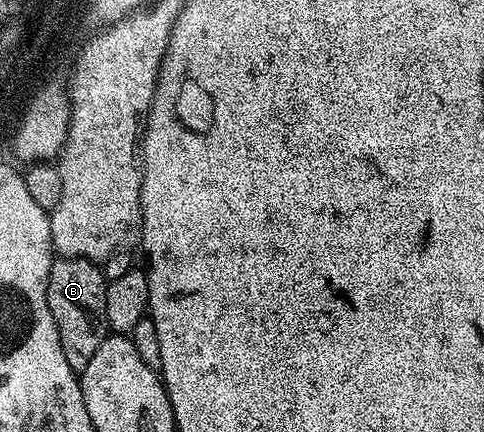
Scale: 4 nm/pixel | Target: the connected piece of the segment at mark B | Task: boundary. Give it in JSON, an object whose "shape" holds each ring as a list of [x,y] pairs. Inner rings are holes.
{"shape":[[[63,256],[55,259],[50,266],[46,283],[48,310],[52,310],[64,358],[68,366],[72,366],[72,370],[79,374],[85,370],[88,362],[92,362],[96,350],[100,350],[100,342],[104,342],[108,335],[110,323],[106,313],[107,283],[106,275],[93,260]]]}

